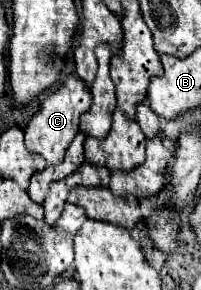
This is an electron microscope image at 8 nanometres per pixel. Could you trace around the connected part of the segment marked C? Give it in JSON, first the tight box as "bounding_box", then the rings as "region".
{"bounding_box":[24,75,92,165],"region":[[[68,75],[66,81],[62,81],[40,105],[40,109],[32,115],[28,127],[24,129],[26,133],[26,147],[34,153],[40,153],[48,165],[56,165],[60,163],[60,159],[64,159],[64,153],[68,149],[68,145],[72,143],[74,135],[78,133],[78,119],[84,111],[88,111],[92,103],[92,95],[90,95],[90,87],[78,79],[76,75]]]}

